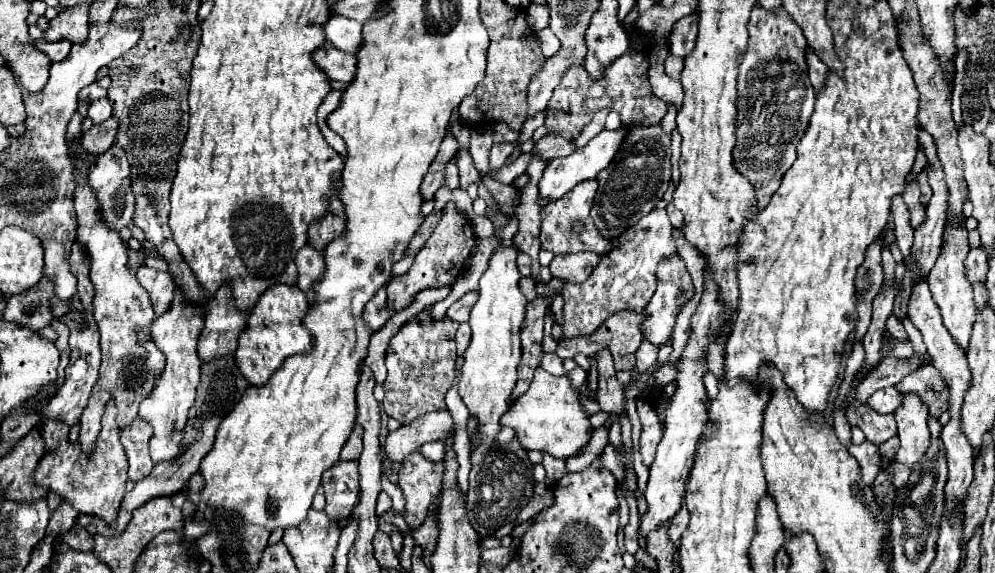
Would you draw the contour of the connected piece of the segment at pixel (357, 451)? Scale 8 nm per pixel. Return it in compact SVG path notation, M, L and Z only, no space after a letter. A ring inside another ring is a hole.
M355 425L349 441L345 443L345 449L341 451L341 461L357 461L357 457L361 455L361 445L363 445L363 437L361 437L361 427Z

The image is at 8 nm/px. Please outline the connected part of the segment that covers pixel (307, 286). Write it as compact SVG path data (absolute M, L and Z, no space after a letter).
M307 243L307 245L297 253L295 263L297 263L297 269L299 269L297 285L299 285L299 289L303 289L303 293L305 293L307 299L311 301L311 299L313 299L313 283L315 283L317 279L321 279L323 273L325 273L323 255Z

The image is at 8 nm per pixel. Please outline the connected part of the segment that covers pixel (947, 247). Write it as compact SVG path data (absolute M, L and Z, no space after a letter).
M947 211L941 253L939 253L939 259L935 261L935 267L931 269L927 281L929 281L933 301L937 303L939 311L941 311L943 325L947 327L951 337L957 341L957 345L963 349L967 349L967 345L969 345L969 333L973 329L973 321L975 321L975 313L977 313L975 303L973 303L973 287L969 285L969 281L965 281L963 261L965 261L967 253L969 253L969 245L967 245L967 229L963 225L963 219L953 215L951 211Z

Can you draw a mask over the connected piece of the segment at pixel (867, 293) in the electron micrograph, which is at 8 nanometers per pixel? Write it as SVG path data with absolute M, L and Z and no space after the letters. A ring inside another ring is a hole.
M881 241L877 245L871 245L865 253L863 265L857 269L855 277L857 285L857 313L859 313L859 323L855 331L855 341L861 339L867 333L869 321L871 321L871 303L875 295L879 293L883 285L883 267L881 267Z

